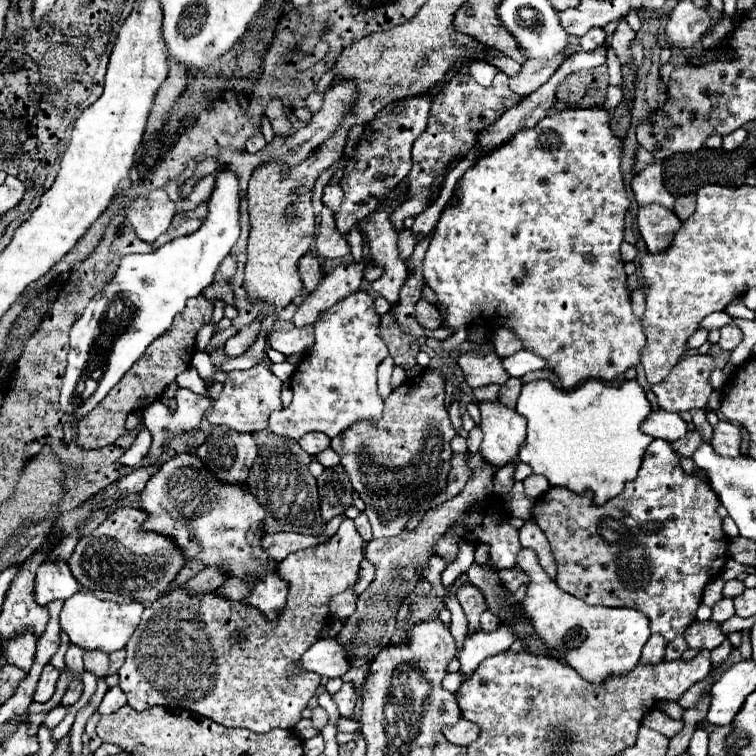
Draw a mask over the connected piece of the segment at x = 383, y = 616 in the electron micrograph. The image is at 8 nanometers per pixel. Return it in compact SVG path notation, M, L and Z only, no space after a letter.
M484 462L480 466L480 470L474 470L474 474L468 480L466 488L462 490L462 494L458 494L456 498L446 500L438 508L430 510L414 532L402 530L394 538L378 538L378 540L368 542L368 546L364 548L364 556L376 566L376 576L374 576L372 584L358 596L356 614L352 614L346 620L340 634L336 636L336 640L342 642L342 646L346 648L350 666L362 666L362 664L372 662L372 658L376 658L376 654L392 642L392 636L396 630L394 628L396 612L398 612L402 600L416 588L418 580L422 578L420 576L422 566L428 562L430 556L434 556L434 542L440 538L440 534L444 534L450 528L452 522L456 522L460 512L464 508L468 508L470 502L484 500L486 496L492 494L492 476L494 476L492 466L488 466L488 462Z

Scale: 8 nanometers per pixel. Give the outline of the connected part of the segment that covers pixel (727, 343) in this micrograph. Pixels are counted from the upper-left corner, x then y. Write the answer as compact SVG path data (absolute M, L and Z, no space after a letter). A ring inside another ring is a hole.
M728 324L720 332L722 332L722 336L720 336L718 344L722 350L734 350L742 340L742 330L736 324Z

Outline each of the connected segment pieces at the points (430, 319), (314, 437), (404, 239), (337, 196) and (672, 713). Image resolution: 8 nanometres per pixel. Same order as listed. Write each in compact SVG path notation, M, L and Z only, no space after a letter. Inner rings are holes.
M418 300L416 302L416 318L420 322L420 326L424 328L438 328L440 326L440 314L436 310L436 306L432 306L428 300Z
M312 432L312 434L306 434L304 438L300 438L298 442L302 446L302 450L306 450L310 456L316 456L318 452L330 448L330 438L326 434L320 434L320 432Z
M410 230L400 232L400 238L398 238L398 250L400 250L400 258L404 258L404 262L412 256L414 248L416 248L416 238L414 238L414 234L412 234Z
M340 184L326 186L326 188L324 188L322 202L324 202L326 206L330 206L330 208L332 208L332 212L338 212L340 202L342 202L342 188L340 188Z
M660 700L658 706L660 706L670 718L674 718L674 720L682 720L682 712L684 712L684 708L680 708L676 702L672 702L672 700Z

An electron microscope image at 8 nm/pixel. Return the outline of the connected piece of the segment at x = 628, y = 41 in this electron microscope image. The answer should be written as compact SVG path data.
M622 18L618 28L616 28L616 32L612 34L612 40L610 40L610 46L614 48L614 52L616 52L616 56L618 56L622 66L626 66L626 62L628 62L628 46L632 46L632 38L634 36L636 34L628 28L626 20Z

